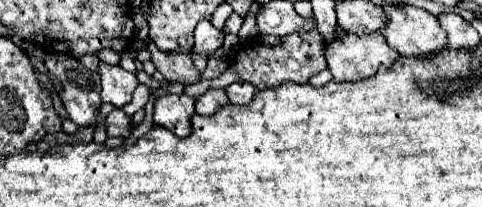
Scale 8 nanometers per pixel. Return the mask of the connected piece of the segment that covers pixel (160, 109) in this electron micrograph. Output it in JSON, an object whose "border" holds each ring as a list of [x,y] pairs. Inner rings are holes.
{"border":[[[161,95],[155,101],[155,125],[167,127],[177,137],[191,133],[191,115],[195,113],[195,99],[187,95]]]}

